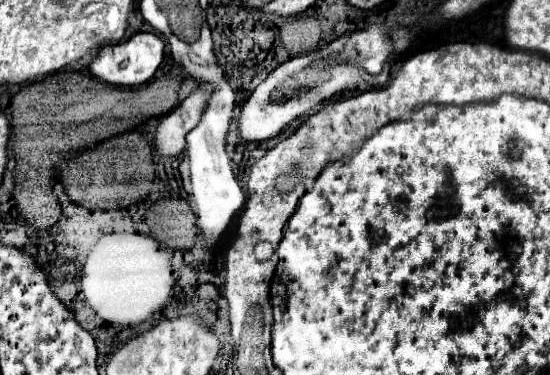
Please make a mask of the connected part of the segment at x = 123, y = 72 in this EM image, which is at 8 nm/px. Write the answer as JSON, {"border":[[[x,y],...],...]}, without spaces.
{"border":[[[136,33],[128,41],[102,47],[90,63],[90,73],[112,85],[142,85],[158,69],[164,57],[164,43],[154,33]]]}

